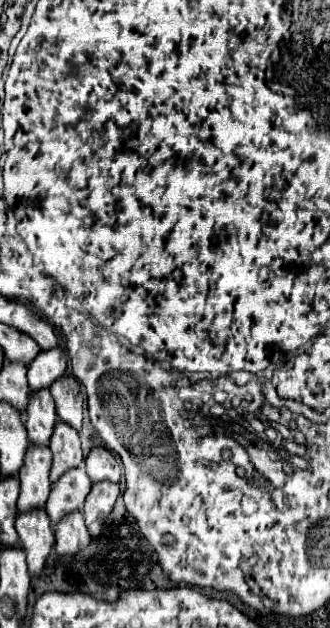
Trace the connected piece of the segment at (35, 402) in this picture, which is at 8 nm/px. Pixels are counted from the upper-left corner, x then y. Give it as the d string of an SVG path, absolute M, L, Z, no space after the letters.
M32 393L26 409L28 439L36 447L46 447L56 427L54 399L50 393Z

